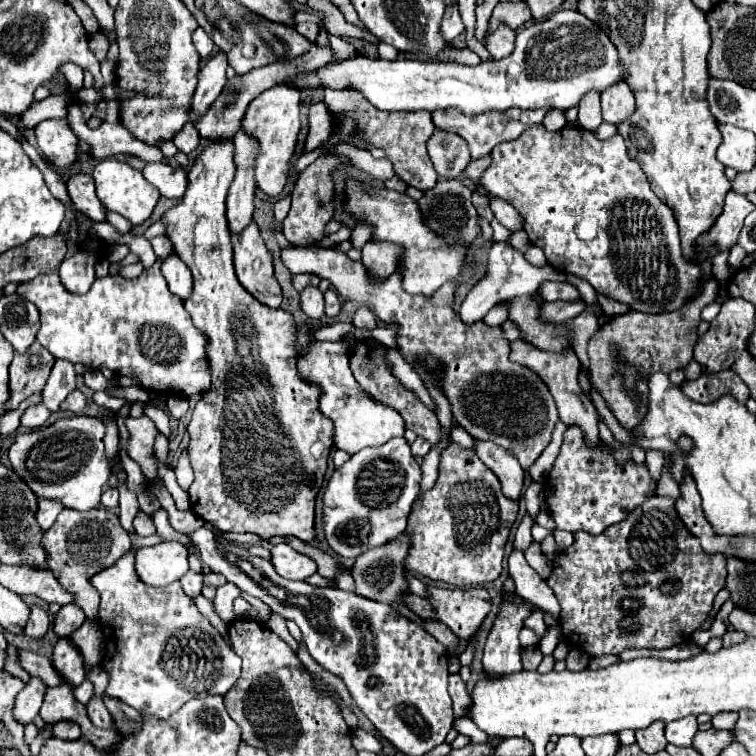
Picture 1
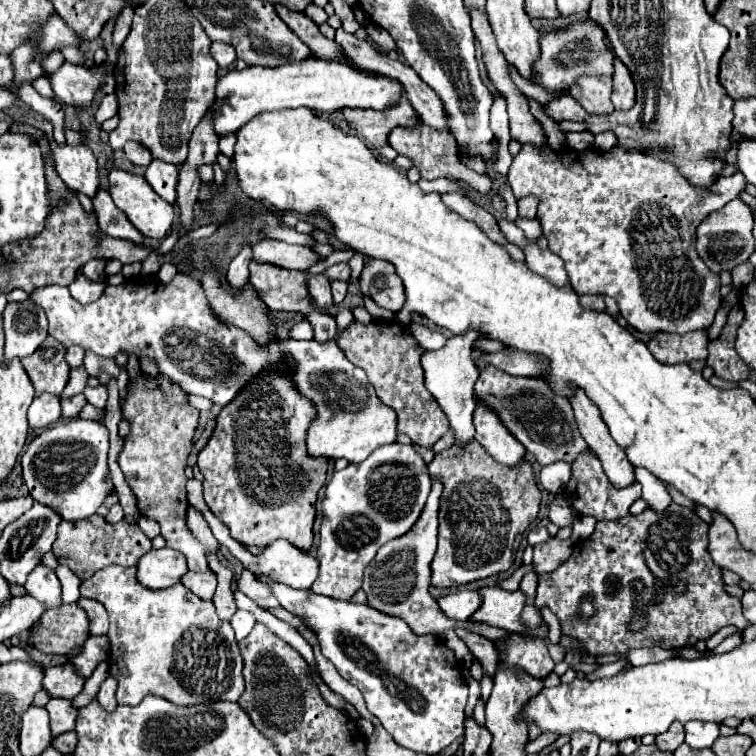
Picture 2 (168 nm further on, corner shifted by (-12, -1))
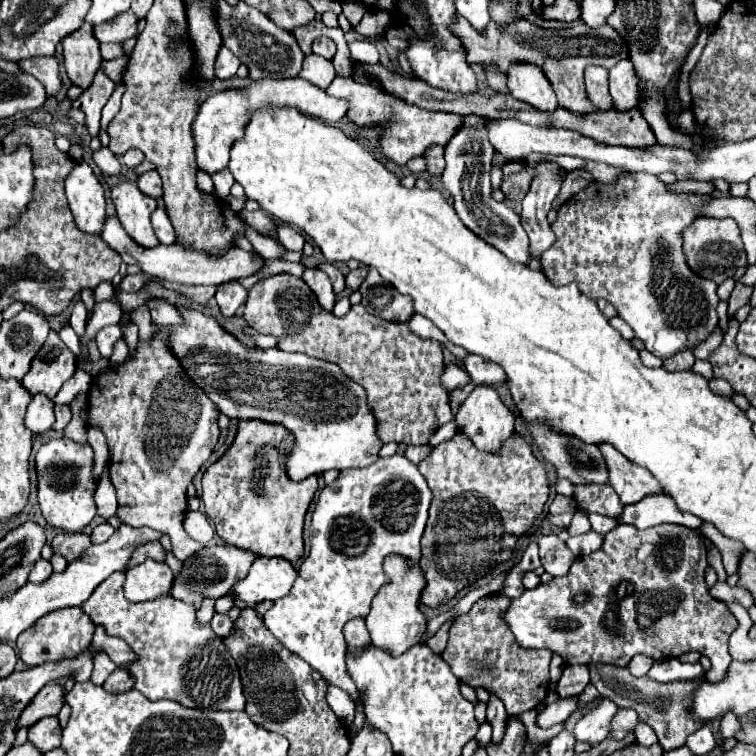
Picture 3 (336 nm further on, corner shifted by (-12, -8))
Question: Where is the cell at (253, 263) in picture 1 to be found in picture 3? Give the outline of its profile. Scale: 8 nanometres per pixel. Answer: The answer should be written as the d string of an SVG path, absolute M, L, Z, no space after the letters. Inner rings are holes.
M274 274L268 278L258 280L244 304L244 320L260 334L272 334L280 338L280 346L286 352L302 352L312 358L336 362L346 376L362 384L368 392L368 400L376 414L378 422L378 436L384 442L404 442L404 444L428 444L434 432L452 420L450 400L448 394L440 388L438 378L444 370L444 358L440 342L436 340L422 340L412 334L404 324L380 320L374 314L368 314L364 306L352 306L350 312L342 318L336 318L332 312L326 312L316 302L314 292L308 284L292 274Z

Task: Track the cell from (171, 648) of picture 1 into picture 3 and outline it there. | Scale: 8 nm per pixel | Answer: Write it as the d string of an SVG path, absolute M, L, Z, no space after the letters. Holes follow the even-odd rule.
M114 572L102 584L96 586L92 596L80 608L92 618L94 624L102 624L110 636L122 638L132 648L132 652L138 656L134 662L120 666L134 678L132 688L136 688L148 700L174 700L178 704L184 704L186 708L244 710L246 700L242 694L240 672L224 644L224 638L216 636L210 626L202 626L196 620L196 608L188 602L176 600L172 596L160 596L148 602L130 602L124 596L124 588L122 588L124 580L126 580L126 572Z

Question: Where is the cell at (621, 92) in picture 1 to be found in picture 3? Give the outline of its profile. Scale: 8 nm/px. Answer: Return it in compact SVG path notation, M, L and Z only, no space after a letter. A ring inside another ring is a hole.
M620 60L610 70L610 96L614 100L614 110L618 112L628 112L638 104L636 72L630 60Z

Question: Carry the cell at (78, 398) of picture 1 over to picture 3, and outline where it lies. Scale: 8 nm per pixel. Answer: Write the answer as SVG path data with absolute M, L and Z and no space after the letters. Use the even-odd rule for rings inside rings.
M68 404L54 406L54 414L56 414L56 424L52 426L54 430L64 430L68 426L68 422L72 420L72 410Z

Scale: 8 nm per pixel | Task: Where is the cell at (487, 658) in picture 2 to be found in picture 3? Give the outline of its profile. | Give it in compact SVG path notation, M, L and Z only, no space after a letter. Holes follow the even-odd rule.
M490 692L490 700L488 700L488 712L486 712L488 716L488 722L492 724L492 728L494 728L494 732L492 732L492 740L496 740L496 736L500 736L500 732L504 730L504 716L508 716L506 714L506 710L504 710L504 704L502 704L502 700L494 694L494 692Z

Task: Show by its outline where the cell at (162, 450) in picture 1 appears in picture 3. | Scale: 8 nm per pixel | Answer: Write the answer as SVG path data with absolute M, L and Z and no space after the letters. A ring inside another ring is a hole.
M272 556L256 558L248 576L232 588L232 596L244 600L246 604L258 604L262 600L278 600L286 596L296 582L298 572L290 560Z

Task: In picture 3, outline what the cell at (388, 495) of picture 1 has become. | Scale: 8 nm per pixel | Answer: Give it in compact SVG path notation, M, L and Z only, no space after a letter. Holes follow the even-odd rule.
M402 454L378 458L368 468L342 470L340 476L320 492L316 510L312 514L310 552L298 568L298 578L296 578L296 584L292 586L292 592L286 598L276 600L272 610L262 616L266 628L290 652L294 652L302 660L306 660L330 684L334 684L350 694L350 698L356 704L356 716L354 716L352 724L358 732L364 728L366 716L364 716L364 706L360 702L358 690L352 684L352 678L348 676L348 672L344 668L346 642L344 642L342 628L348 620L352 620L356 616L366 616L374 594L380 590L382 584L386 584L386 576L382 572L382 560L386 554L396 552L396 554L410 556L412 560L420 558L420 538L422 538L424 526L428 522L430 502L432 502L432 492L424 480L424 476L418 472L416 464L410 462Z

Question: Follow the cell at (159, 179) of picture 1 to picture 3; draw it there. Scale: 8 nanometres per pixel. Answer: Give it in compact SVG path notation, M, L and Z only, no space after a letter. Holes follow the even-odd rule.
M150 170L150 172L144 172L140 178L138 178L138 188L152 196L152 198L162 198L164 190L162 190L162 180L160 180L160 174L156 170Z

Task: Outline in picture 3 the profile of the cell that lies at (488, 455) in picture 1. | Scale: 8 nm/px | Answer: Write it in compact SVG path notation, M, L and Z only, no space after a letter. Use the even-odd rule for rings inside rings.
M492 386L474 388L472 394L462 402L462 406L456 414L458 430L464 436L468 436L480 452L492 452L492 454L498 452L502 448L502 444L512 436L514 422L516 422L516 414L500 400L498 392Z

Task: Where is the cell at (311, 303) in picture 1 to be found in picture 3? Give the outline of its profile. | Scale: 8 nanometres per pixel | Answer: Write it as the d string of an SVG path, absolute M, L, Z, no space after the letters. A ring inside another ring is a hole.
M308 268L302 278L304 278L304 282L312 288L312 292L316 294L318 304L320 304L324 310L330 312L330 310L334 308L334 302L336 302L336 296L334 296L334 292L332 292L332 282L330 282L330 278L328 278L322 270L318 270L318 268Z

